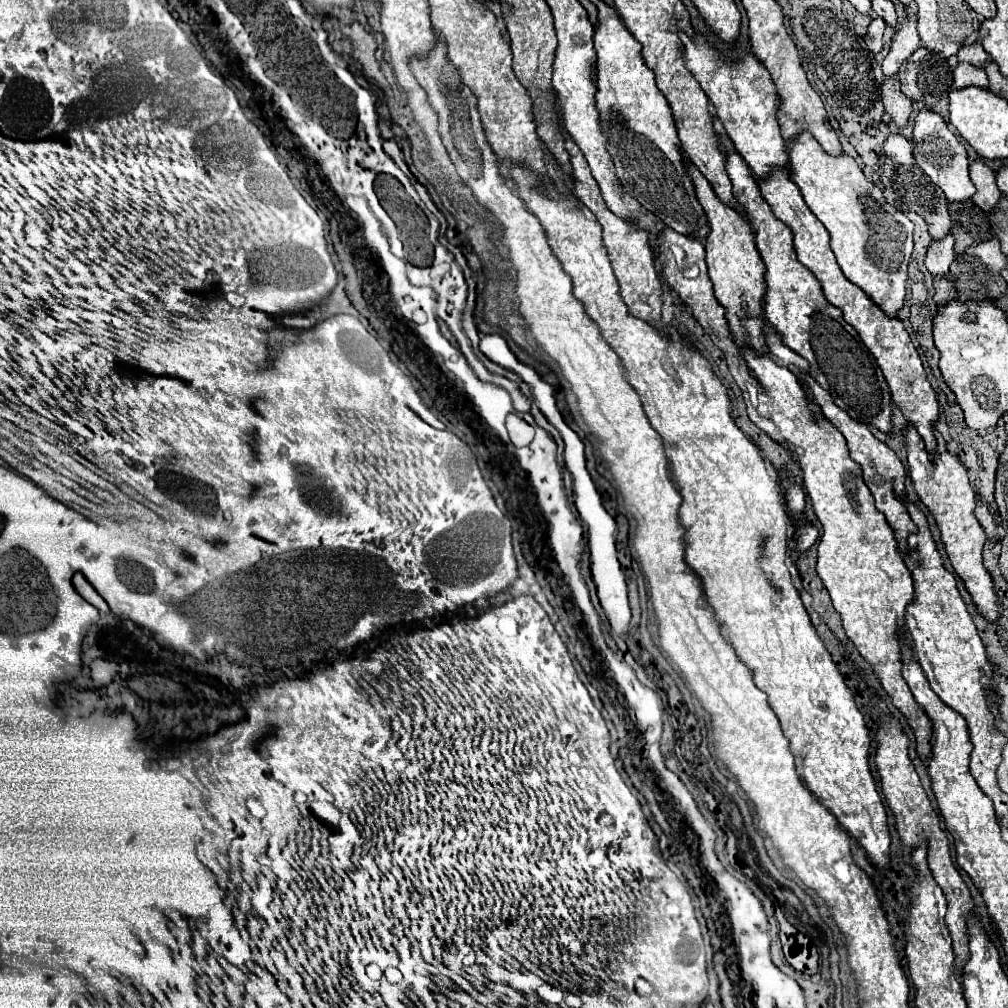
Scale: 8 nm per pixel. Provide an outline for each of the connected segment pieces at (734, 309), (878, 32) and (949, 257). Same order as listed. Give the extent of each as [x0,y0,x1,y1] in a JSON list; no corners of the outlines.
[[688,162,766,352],[864,16,886,54],[926,234,954,276]]

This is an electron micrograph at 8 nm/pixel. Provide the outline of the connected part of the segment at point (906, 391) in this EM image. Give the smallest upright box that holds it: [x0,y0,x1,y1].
[758,168,938,454]

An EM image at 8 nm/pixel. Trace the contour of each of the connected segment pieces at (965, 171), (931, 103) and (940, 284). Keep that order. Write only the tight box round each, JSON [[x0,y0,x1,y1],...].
[[912,110,976,202],[898,46,952,108],[934,278,956,308]]

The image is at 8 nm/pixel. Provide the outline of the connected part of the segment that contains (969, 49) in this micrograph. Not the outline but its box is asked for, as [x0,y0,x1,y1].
[956,42,988,68]

